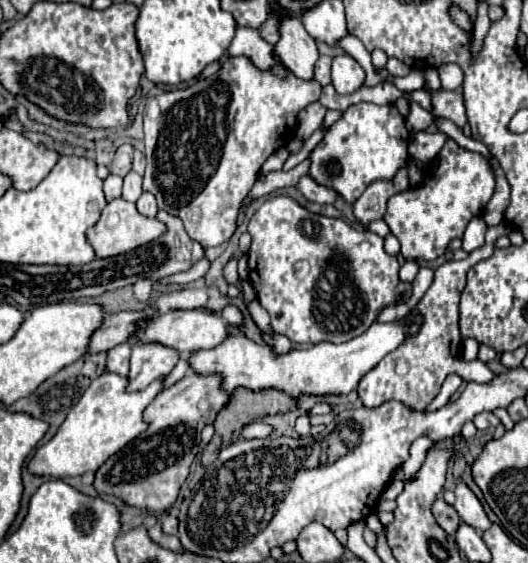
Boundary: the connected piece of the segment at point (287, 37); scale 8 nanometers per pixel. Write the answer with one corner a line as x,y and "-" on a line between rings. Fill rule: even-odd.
295,16
279,18
279,42
275,52
285,62
285,66
299,78
313,78
313,66
319,58
315,40
303,30
303,24

